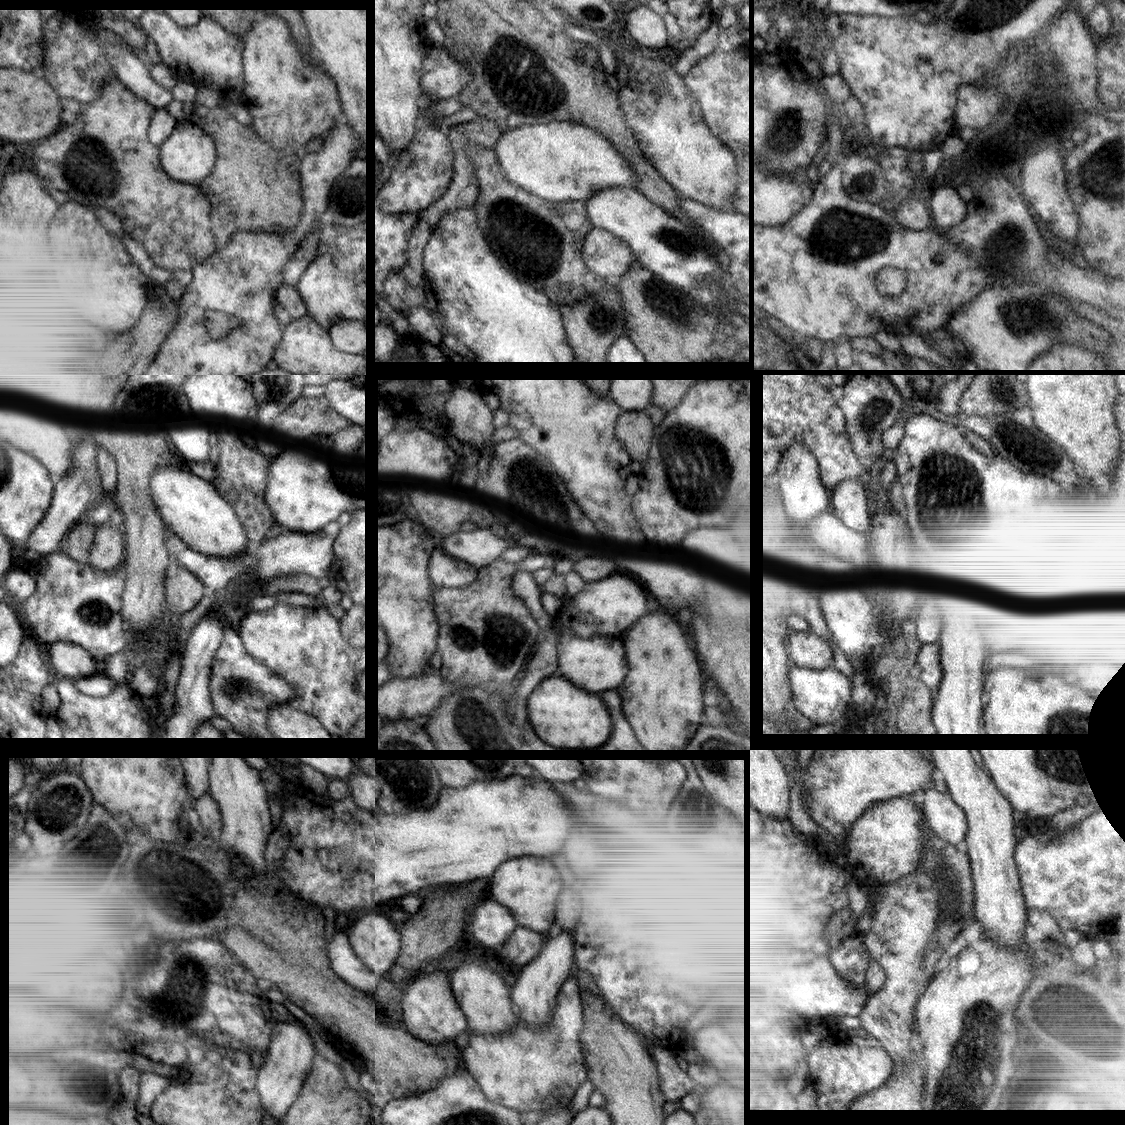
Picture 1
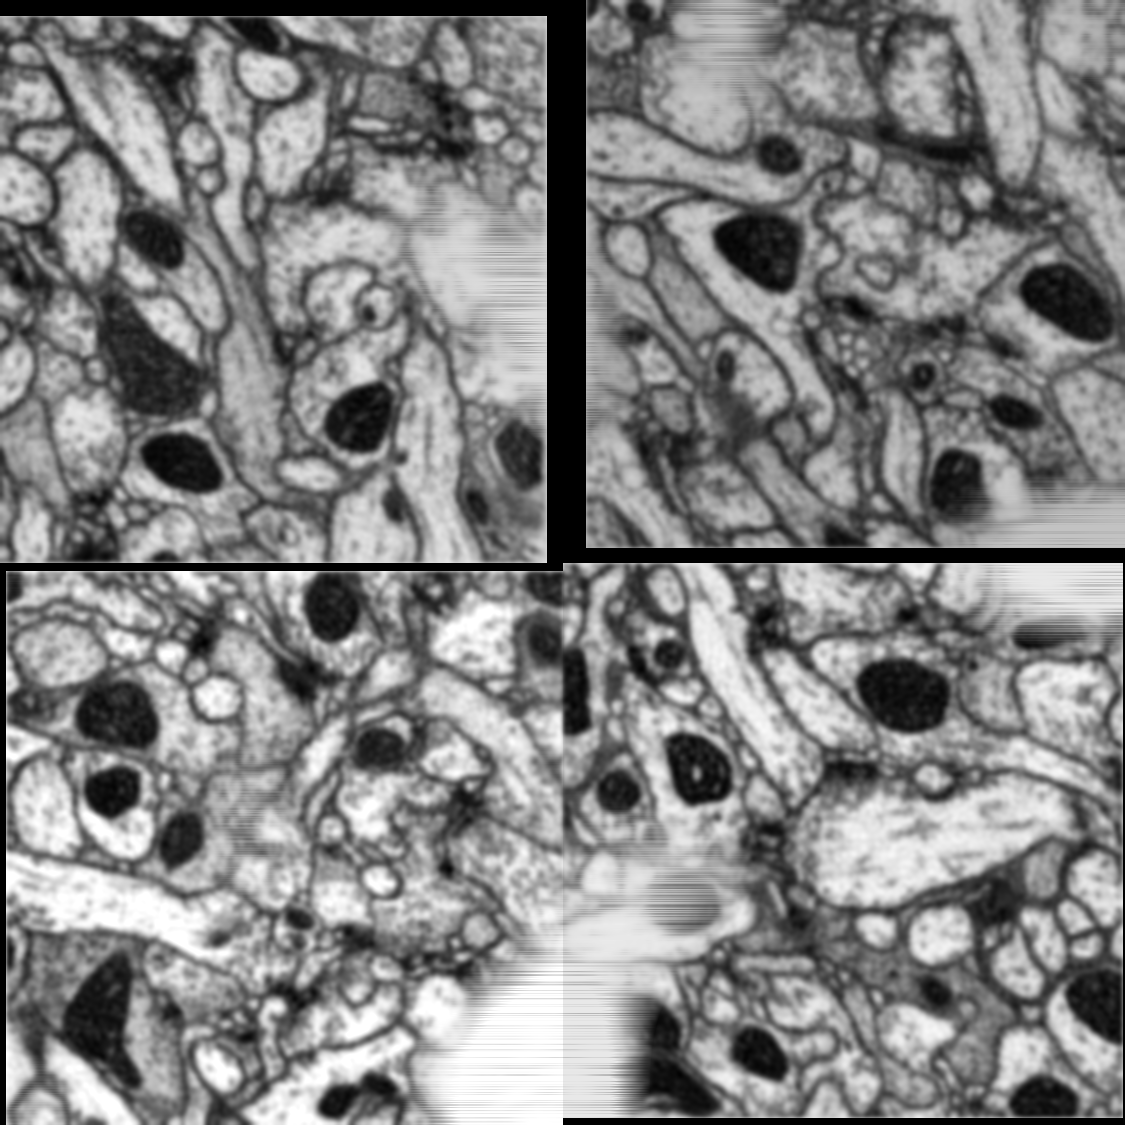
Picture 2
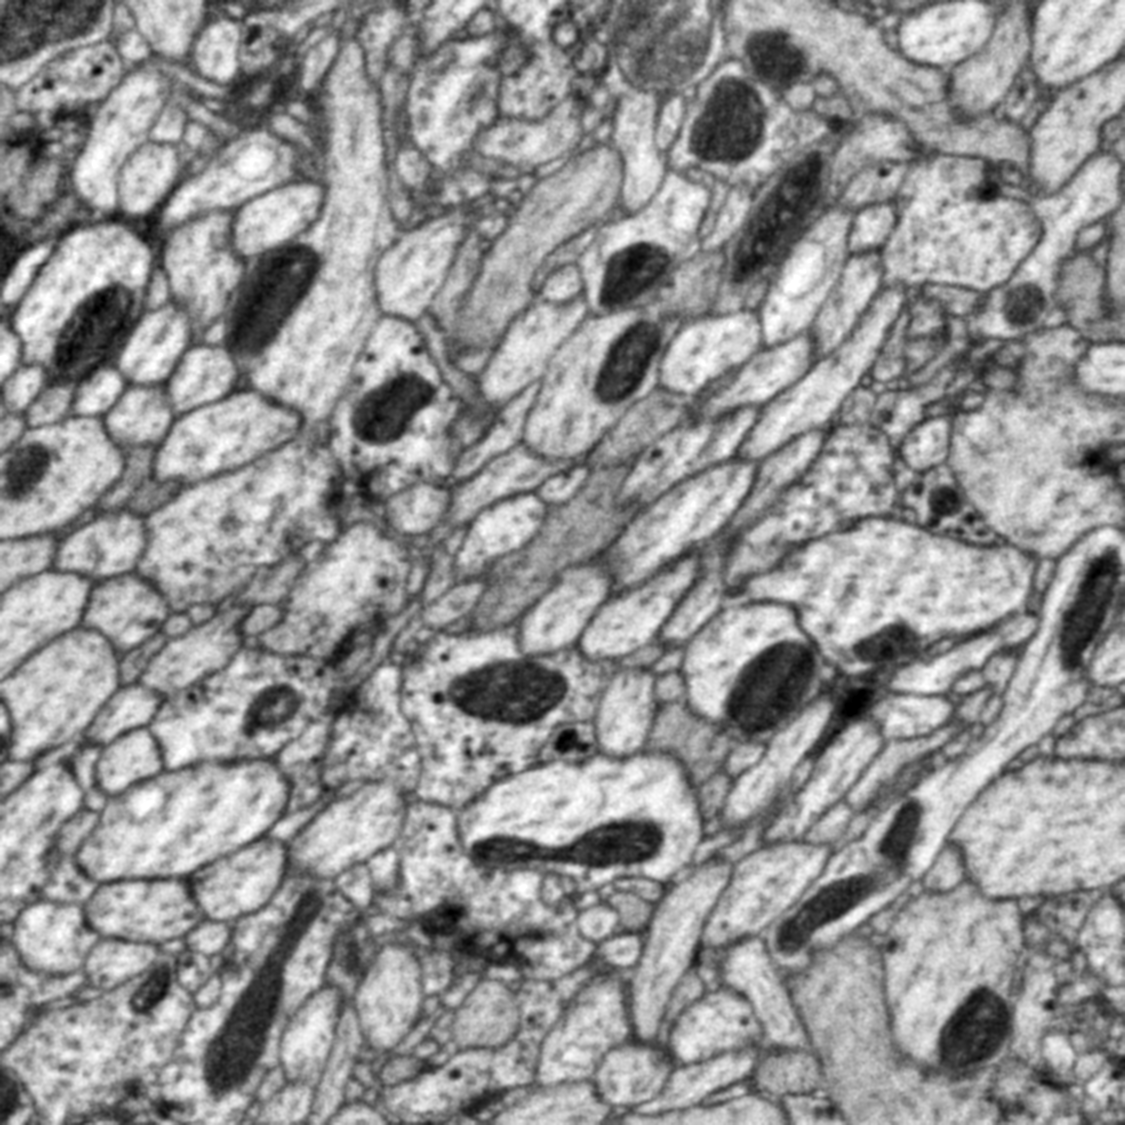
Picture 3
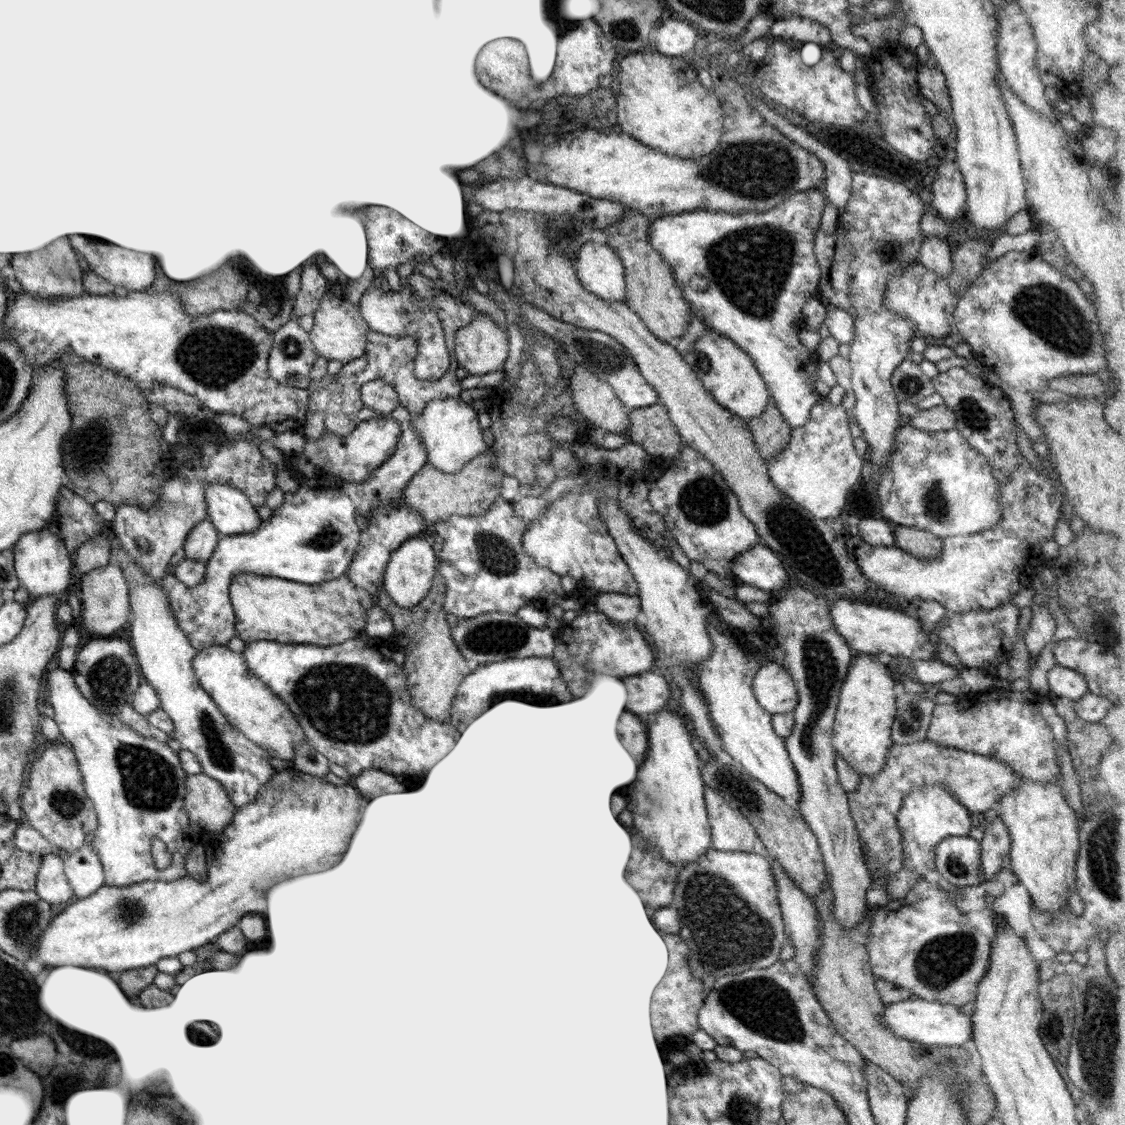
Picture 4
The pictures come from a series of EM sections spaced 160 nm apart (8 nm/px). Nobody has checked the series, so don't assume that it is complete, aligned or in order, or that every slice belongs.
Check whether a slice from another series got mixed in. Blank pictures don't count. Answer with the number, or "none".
3

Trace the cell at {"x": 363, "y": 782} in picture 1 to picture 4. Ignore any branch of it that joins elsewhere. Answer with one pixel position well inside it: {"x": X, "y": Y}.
{"x": 380, "y": 787}

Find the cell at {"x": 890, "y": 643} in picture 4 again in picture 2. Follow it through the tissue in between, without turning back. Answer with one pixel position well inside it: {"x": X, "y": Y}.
{"x": 268, "y": 78}

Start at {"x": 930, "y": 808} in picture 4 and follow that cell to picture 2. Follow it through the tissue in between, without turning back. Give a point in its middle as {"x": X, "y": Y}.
{"x": 332, "y": 296}

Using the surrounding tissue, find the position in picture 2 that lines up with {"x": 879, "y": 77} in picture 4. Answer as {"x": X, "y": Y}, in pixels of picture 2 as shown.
{"x": 902, "y": 62}

